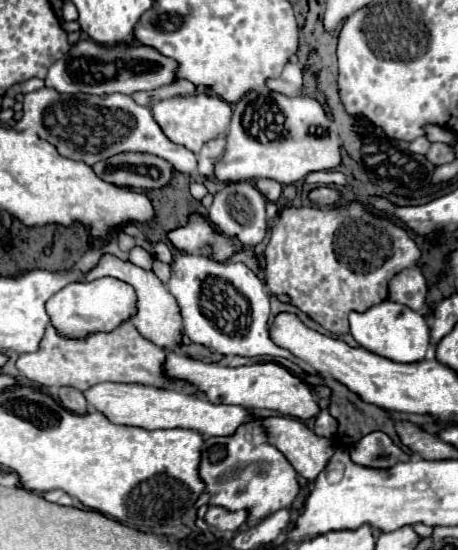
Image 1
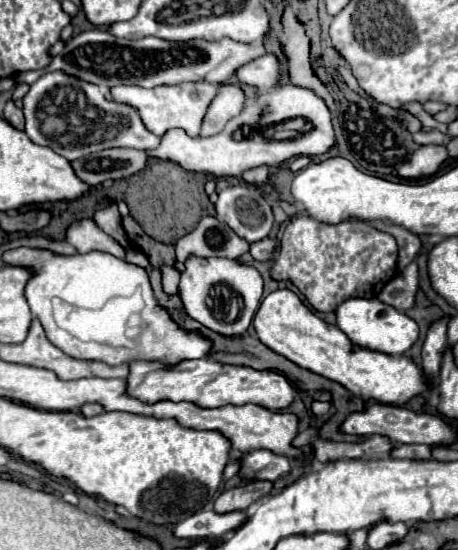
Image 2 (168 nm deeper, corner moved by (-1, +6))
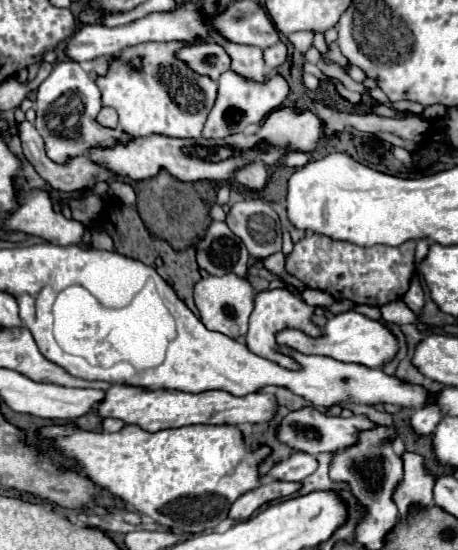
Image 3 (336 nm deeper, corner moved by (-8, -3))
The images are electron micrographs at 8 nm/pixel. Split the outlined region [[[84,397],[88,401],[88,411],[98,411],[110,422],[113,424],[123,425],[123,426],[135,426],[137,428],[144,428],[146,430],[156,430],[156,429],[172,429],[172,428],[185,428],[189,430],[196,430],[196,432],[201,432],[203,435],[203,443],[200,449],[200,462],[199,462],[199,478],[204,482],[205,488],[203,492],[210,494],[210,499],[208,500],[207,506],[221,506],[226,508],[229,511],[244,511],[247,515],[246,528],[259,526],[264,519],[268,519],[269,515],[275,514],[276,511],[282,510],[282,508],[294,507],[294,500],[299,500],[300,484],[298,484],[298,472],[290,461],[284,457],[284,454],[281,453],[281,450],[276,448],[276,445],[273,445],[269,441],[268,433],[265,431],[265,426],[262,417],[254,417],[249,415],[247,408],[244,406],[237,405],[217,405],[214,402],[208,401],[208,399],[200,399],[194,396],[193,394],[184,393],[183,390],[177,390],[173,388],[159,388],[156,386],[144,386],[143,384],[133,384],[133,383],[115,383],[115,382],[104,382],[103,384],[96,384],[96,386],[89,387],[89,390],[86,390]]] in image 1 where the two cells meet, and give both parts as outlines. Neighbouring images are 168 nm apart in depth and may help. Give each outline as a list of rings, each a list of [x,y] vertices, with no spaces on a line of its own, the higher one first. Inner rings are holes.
[[[104,382],[89,387],[83,394],[88,401],[88,411],[104,414],[113,424],[146,430],[185,428],[201,432],[201,435],[224,437],[235,434],[244,422],[254,420],[254,416],[249,415],[244,406],[217,405],[206,398],[200,399],[173,388]]]
[[[254,417],[253,421],[244,422],[235,434],[224,437],[203,435],[200,449],[199,478],[204,482],[203,492],[210,494],[207,506],[221,506],[229,511],[244,511],[247,515],[246,528],[259,526],[269,515],[282,508],[294,507],[294,500],[299,500],[300,484],[298,472],[290,461],[284,457],[281,450],[269,441],[268,433],[262,417]]]

